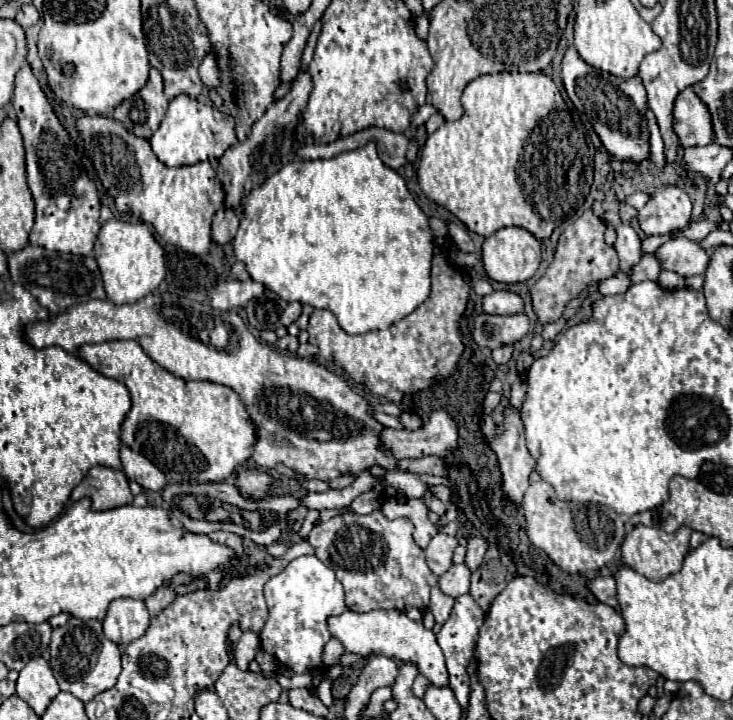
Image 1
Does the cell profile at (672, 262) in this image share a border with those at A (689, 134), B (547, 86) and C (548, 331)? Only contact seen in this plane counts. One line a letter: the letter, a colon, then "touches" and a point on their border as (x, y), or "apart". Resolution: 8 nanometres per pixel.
A: apart
B: apart
C: apart

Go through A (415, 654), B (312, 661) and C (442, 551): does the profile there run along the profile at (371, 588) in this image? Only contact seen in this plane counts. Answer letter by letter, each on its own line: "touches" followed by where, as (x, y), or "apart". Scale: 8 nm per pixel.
A: touches (374, 609)
B: touches (334, 576)
C: touches (428, 565)

